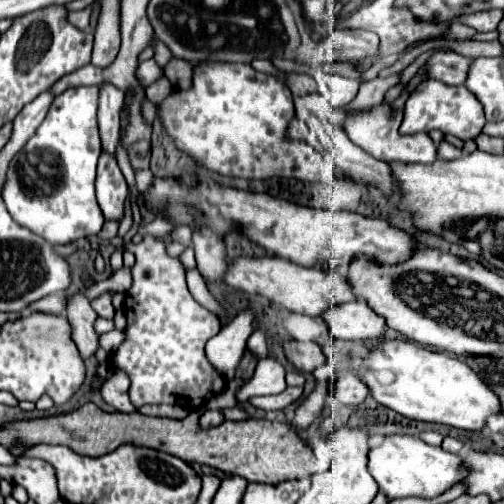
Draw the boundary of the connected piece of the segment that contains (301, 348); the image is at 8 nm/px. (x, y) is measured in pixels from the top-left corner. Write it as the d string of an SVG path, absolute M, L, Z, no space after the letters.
M290 341L286 345L286 357L300 371L314 371L316 367L326 363L326 355L322 353L322 347L314 345L314 343Z

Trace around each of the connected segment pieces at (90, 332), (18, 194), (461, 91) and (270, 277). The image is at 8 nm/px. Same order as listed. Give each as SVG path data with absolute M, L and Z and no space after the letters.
M74 295L68 303L66 309L66 317L68 321L72 321L74 327L74 339L76 345L80 349L80 355L85 359L96 355L98 347L100 347L100 335L94 329L94 321L96 321L96 311L92 309L90 301L82 295Z
M74 87L66 89L62 95L58 95L42 125L34 133L34 137L24 145L24 149L16 155L16 161L12 161L12 169L8 169L8 185L4 187L4 203L8 207L8 213L12 219L52 245L60 243L72 243L90 235L98 235L104 217L100 217L100 207L96 205L94 197L94 177L96 177L96 163L100 157L100 135L98 135L98 93L100 89L94 87Z
M426 79L412 91L410 99L406 101L400 129L402 133L420 133L420 131L438 129L442 133L450 133L466 141L480 135L482 127L484 127L482 105L466 87L448 87L442 81Z
M240 257L240 259L236 259L232 263L232 269L228 269L228 285L242 289L246 293L262 295L292 313L302 313L302 315L310 315L310 317L322 315L332 305L360 299L352 291L348 277L342 275L340 271L330 271L330 269L320 269L320 267L308 269L308 267L300 267L292 261L280 259L280 257L264 257L264 259Z

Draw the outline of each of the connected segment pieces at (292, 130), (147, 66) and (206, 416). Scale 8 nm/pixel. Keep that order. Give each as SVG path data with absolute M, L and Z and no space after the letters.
M294 117L288 125L288 131L286 131L286 137L292 139L292 141L306 141L311 131L308 125L304 121L300 121L298 117Z
M148 59L148 61L140 63L140 67L138 67L138 81L142 81L142 87L158 81L160 77L164 77L164 71L154 59Z
M206 409L202 415L200 415L200 425L202 427L216 427L216 425L220 425L224 421L224 415L220 415L220 411L210 411L210 409Z

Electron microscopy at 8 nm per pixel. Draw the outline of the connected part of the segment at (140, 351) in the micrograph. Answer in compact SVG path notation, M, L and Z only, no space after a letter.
M146 235L138 244L123 241L123 238L115 237L108 243L116 248L123 247L125 251L131 251L136 255L136 263L132 267L132 287L126 293L124 301L124 313L128 319L126 325L126 341L120 345L120 349L112 355L112 365L118 369L124 369L130 375L130 399L136 407L142 407L146 403L172 403L172 405L182 405L188 409L198 409L206 405L208 399L216 397L218 393L224 391L226 379L214 369L214 367L196 367L196 359L200 353L204 353L204 345L210 337L214 337L220 329L218 317L204 309L188 291L186 287L186 277L184 277L184 265L180 259L170 257L166 253L166 241Z

